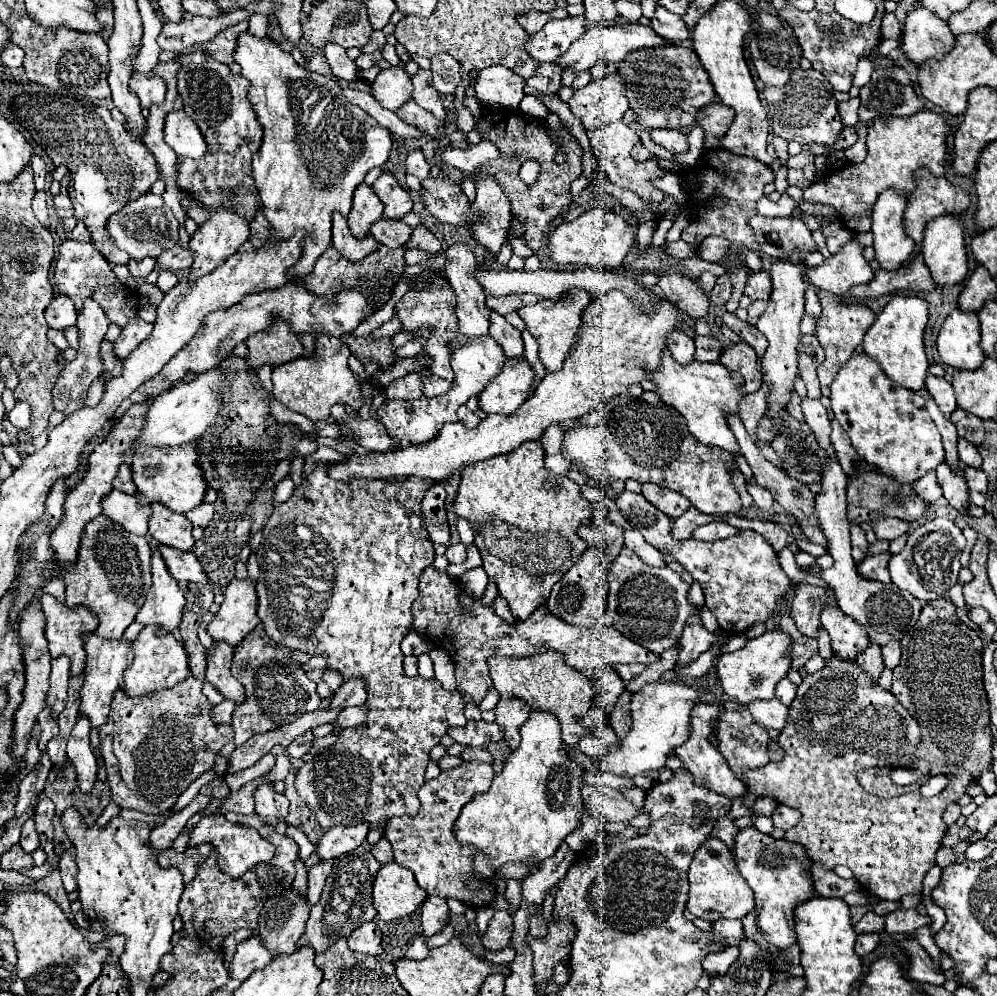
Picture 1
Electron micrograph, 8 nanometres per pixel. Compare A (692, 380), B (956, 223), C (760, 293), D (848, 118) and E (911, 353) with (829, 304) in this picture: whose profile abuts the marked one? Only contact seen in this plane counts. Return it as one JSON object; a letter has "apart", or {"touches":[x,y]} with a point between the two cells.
{"A":"apart","B":"apart","C":"apart","D":"apart","E":{"touches":[867,329]}}

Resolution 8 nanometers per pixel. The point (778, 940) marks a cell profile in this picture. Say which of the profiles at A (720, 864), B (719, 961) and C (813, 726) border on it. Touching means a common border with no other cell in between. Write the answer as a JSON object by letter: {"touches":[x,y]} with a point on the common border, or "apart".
{"A":{"touches":[744,879]},"B":"apart","C":{"touches":[805,849]}}

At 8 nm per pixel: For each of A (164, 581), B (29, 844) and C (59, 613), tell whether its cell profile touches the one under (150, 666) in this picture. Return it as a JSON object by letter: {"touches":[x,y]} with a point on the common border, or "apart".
{"A":{"touches":[159,629]},"B":"apart","C":"apart"}

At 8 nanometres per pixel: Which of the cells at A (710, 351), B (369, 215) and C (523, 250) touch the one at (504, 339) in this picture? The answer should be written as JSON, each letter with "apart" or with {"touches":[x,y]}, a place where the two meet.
{"A":"apart","B":"apart","C":"apart"}

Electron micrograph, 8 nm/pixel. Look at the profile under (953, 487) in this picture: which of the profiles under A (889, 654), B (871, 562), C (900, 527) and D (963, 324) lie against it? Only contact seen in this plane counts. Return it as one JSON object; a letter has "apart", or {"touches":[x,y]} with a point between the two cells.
{"A":"apart","B":"apart","C":"apart","D":"apart"}

